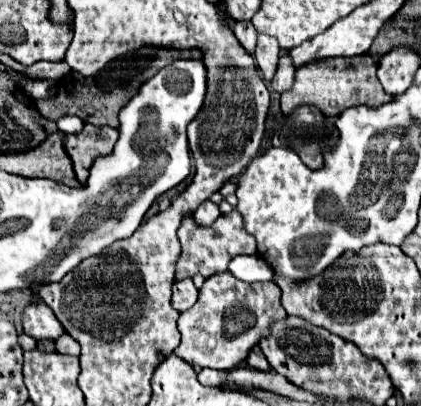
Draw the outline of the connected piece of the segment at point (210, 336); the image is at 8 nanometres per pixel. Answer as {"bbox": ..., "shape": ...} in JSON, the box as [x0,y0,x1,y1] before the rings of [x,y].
{"bbox":[175,271,287,369],"shape":[[[229,271],[217,273],[205,279],[199,289],[197,303],[179,315],[181,343],[175,349],[175,355],[197,369],[233,369],[243,363],[253,345],[259,345],[261,337],[269,333],[269,325],[273,325],[273,321],[285,321],[285,317],[287,313],[281,305],[281,289],[277,289],[273,281],[245,283]]]}

